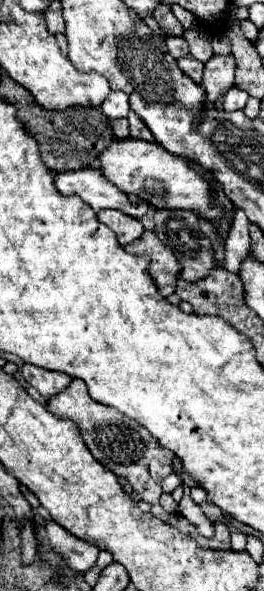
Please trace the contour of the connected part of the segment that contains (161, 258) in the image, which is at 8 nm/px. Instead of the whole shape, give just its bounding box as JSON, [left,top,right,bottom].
[124,230,178,298]

